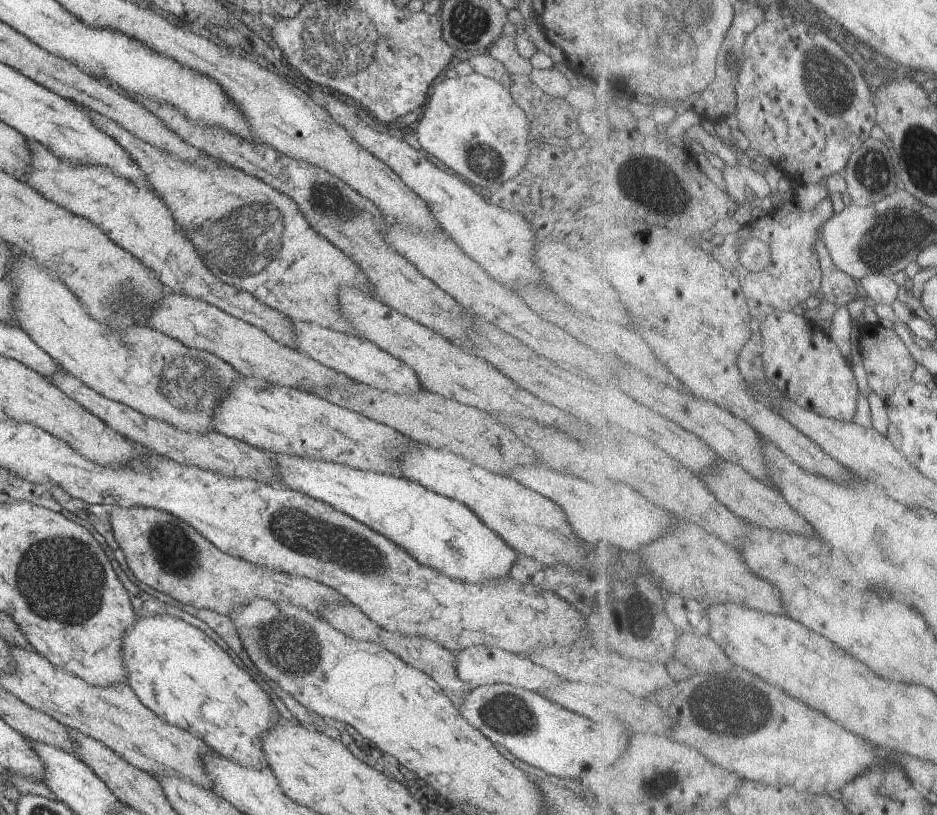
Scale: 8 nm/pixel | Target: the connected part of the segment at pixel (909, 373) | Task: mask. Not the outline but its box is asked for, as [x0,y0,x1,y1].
[860,322,919,403]

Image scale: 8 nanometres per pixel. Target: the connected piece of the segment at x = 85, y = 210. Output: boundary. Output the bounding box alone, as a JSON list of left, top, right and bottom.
[21,139,298,350]

